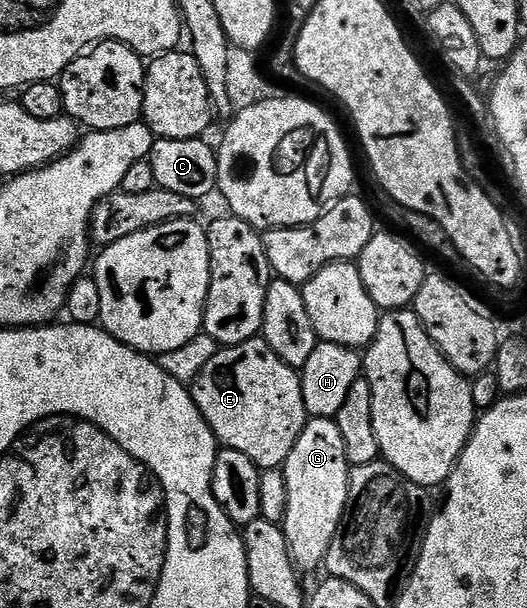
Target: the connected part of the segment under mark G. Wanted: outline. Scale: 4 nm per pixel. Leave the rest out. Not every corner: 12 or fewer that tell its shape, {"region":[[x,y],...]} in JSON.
{"region":[[309,419],[283,469],[284,537],[323,565],[348,501],[335,419]]}

